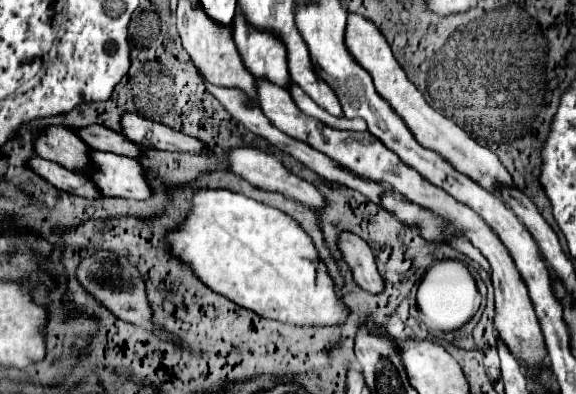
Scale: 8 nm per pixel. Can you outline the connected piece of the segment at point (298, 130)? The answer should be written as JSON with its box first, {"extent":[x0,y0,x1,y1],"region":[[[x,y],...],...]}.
{"extent":[255,77,545,377],"region":[[[255,77],[255,89],[257,89],[257,101],[259,101],[259,107],[261,107],[263,115],[277,129],[281,129],[283,133],[287,133],[287,135],[291,135],[291,137],[295,137],[299,141],[309,143],[317,151],[331,157],[335,163],[351,169],[355,175],[367,177],[371,181],[385,183],[391,189],[405,195],[409,201],[419,203],[421,207],[427,207],[429,211],[435,211],[435,215],[441,215],[445,221],[449,221],[457,233],[465,235],[483,253],[483,257],[491,265],[491,277],[493,277],[493,287],[495,287],[495,307],[497,307],[495,331],[501,331],[501,337],[505,339],[505,343],[509,343],[509,349],[513,351],[513,355],[519,361],[525,361],[529,367],[533,367],[527,373],[527,377],[531,377],[537,371],[543,357],[545,357],[545,345],[543,345],[541,327],[539,327],[539,321],[535,317],[533,303],[531,303],[531,299],[527,295],[527,287],[521,281],[521,275],[517,273],[517,267],[515,267],[509,251],[505,249],[501,239],[491,231],[491,227],[475,211],[471,211],[469,207],[457,203],[443,189],[439,189],[433,183],[429,183],[427,179],[423,179],[413,167],[401,163],[401,159],[397,159],[397,155],[393,155],[393,151],[389,151],[375,135],[369,135],[369,131],[357,133],[357,131],[337,131],[337,129],[325,127],[317,119],[303,115],[297,109],[297,105],[293,103],[289,91],[285,87],[277,87],[269,79]]]}

